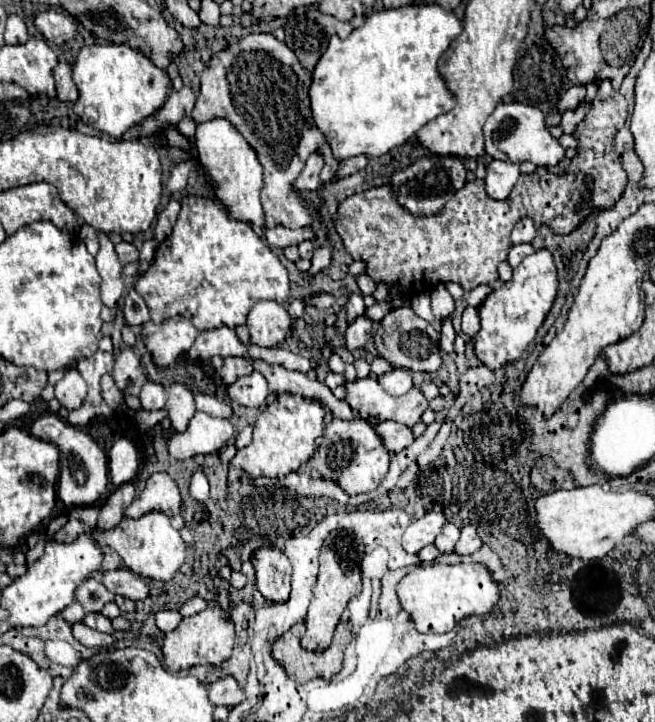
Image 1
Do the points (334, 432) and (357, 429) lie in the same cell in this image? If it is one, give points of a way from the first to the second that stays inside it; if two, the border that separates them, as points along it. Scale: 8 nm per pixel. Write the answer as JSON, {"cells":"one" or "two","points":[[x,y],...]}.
{"cells":"one","points":[[331,429]]}

